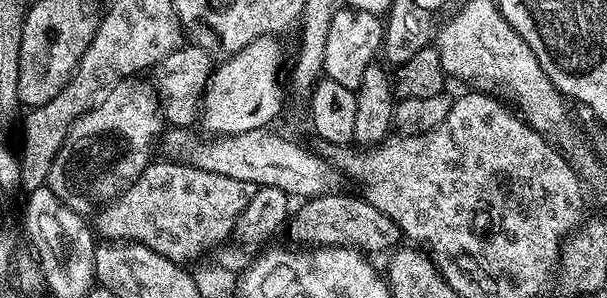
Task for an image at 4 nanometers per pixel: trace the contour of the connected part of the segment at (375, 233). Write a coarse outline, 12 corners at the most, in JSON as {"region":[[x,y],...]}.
{"region":[[313,196],[286,221],[296,246],[395,249],[398,226],[359,196]]}

